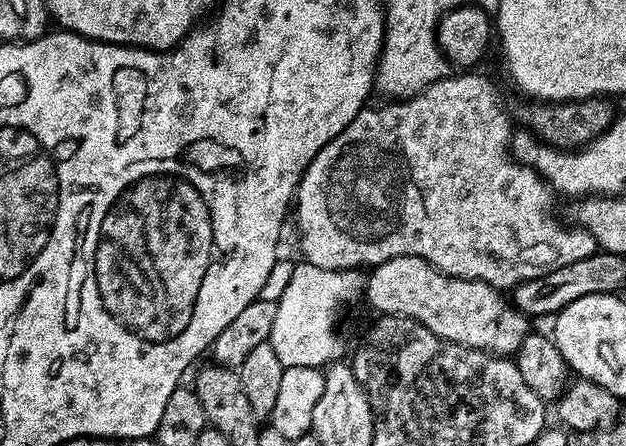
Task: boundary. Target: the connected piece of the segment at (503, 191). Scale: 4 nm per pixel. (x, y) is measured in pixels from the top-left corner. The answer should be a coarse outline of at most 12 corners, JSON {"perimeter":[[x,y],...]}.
{"perimeter":[[482,74],[367,105],[308,164],[314,270],[513,288],[599,249]]}

